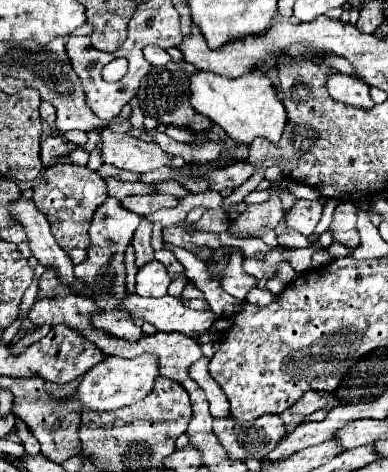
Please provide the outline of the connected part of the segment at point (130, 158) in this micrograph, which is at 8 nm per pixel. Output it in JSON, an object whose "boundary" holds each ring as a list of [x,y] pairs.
{"boundary":[[[109,128],[101,130],[101,160],[105,164],[131,170],[137,174],[169,166],[171,154],[163,152],[159,144],[147,144],[131,134],[115,134]]]}

